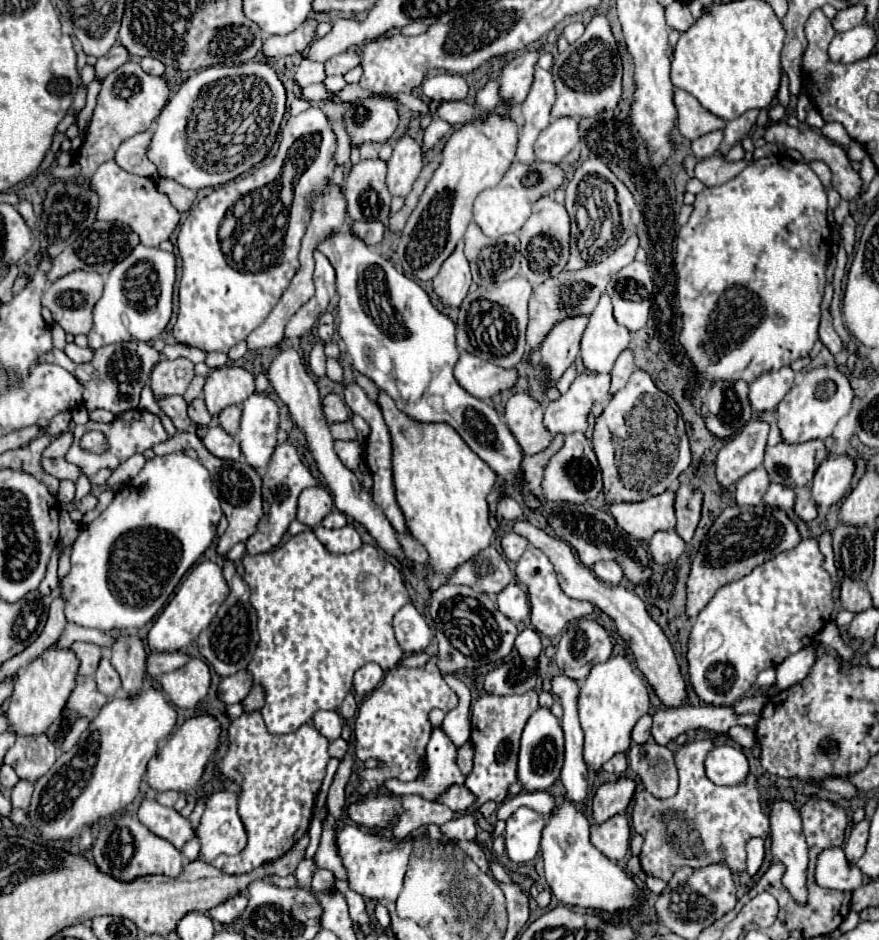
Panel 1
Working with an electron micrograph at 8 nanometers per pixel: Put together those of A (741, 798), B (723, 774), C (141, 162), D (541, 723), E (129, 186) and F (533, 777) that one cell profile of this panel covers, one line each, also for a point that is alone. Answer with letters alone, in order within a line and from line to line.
A
B
C
D F
E

